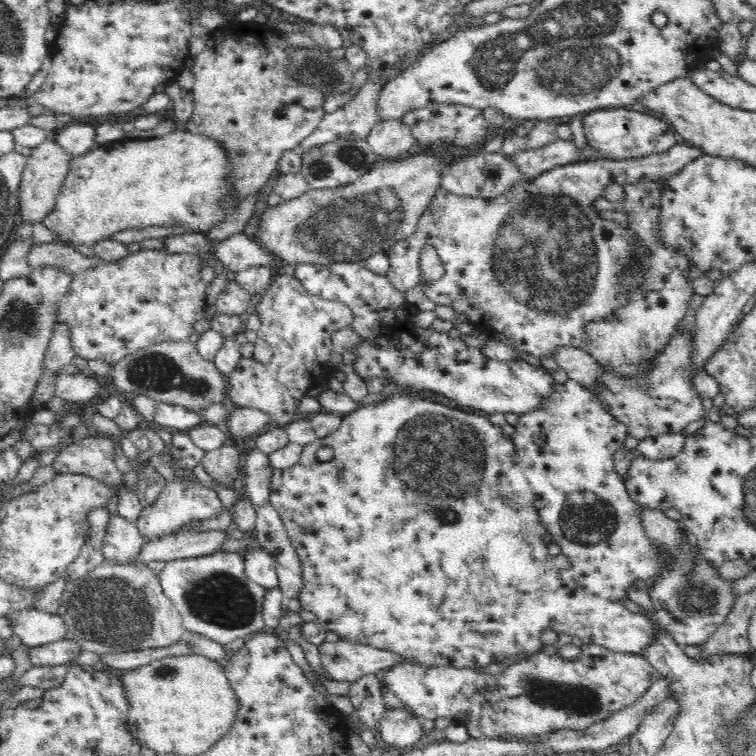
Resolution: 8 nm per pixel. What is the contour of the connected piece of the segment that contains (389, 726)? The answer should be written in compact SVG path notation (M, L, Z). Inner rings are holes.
M388 707L379 720L376 735L381 743L407 751L422 738L422 732L422 725L414 713L408 712L404 707Z

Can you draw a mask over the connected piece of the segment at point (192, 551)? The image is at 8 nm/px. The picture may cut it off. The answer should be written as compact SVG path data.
M208 530L204 532L180 532L160 539L153 539L143 545L139 562L148 564L151 561L171 561L182 558L208 556L221 551L227 532L224 530Z

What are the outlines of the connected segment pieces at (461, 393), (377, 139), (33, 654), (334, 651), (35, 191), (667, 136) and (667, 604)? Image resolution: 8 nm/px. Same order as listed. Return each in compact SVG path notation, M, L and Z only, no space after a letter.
M361 261L324 265L314 262L300 264L295 266L294 277L310 294L321 296L326 300L339 301L340 304L349 306L354 311L354 322L349 328L358 334L359 341L356 346L351 346L351 351L357 356L351 368L354 368L364 380L372 377L380 377L384 380L390 378L404 389L430 394L452 404L458 402L466 408L482 410L488 414L500 412L503 415L508 413L522 415L530 410L542 409L544 402L552 396L557 383L552 378L552 374L542 365L532 365L522 359L512 362L491 359L478 348L468 347L464 340L453 340L448 333L436 331L432 325L427 328L418 327L414 317L419 310L408 303L405 293L394 289L386 280L386 275L376 275L364 268Z
M394 119L378 121L370 130L366 143L379 159L385 161L404 158L414 145L407 126Z
M71 638L60 639L48 644L28 648L28 660L32 666L60 666L74 660L82 653Z
M348 640L318 645L324 671L335 681L354 682L366 674L380 675L401 660L388 650Z
M52 137L32 150L31 155L27 158L19 189L17 190L19 214L26 224L41 223L48 216L48 213L52 212L55 198L60 192L63 180L66 178L70 159L69 154L62 151Z
M616 107L616 110L593 110L582 118L589 148L596 150L604 159L613 161L647 157L671 149L677 142L674 130L668 126L662 118L658 120L658 116L648 116L647 112L634 112L622 107Z
M638 504L637 514L646 539L660 555L659 573L647 590L657 622L681 647L704 644L734 607L735 581L720 577L719 567L701 555L697 539L679 520L669 518L665 510Z

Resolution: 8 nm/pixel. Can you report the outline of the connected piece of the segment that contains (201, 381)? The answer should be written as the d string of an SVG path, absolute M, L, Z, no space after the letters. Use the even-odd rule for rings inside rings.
M194 338L155 342L128 353L113 365L113 390L134 392L158 402L182 405L204 414L214 403L226 401L227 379L197 351Z

